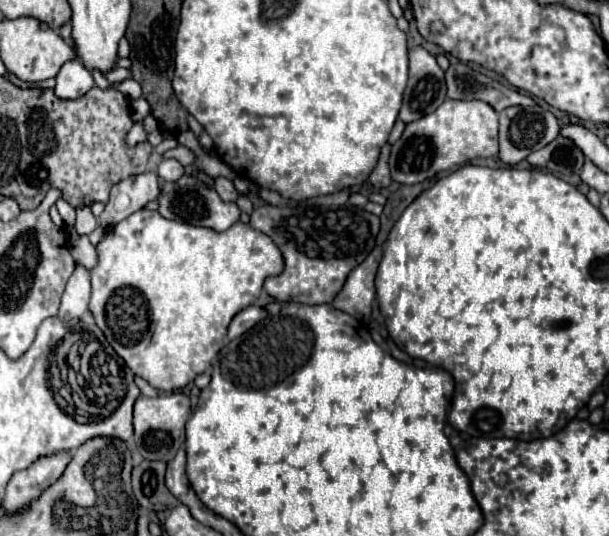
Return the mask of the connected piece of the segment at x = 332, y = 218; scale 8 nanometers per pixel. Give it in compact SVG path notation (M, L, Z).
M262 204L254 208L250 226L268 234L284 254L284 272L264 282L264 290L274 300L330 304L342 290L348 274L372 252L380 220L352 204L312 208L278 208Z

